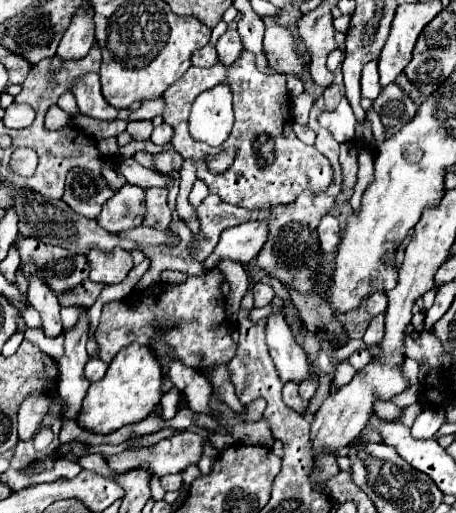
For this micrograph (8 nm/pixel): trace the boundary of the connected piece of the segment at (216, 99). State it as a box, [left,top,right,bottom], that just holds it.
[190,84,235,146]

